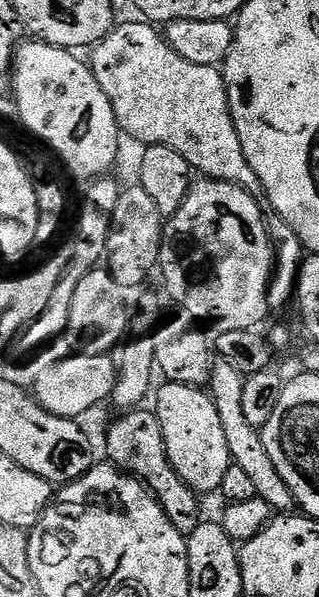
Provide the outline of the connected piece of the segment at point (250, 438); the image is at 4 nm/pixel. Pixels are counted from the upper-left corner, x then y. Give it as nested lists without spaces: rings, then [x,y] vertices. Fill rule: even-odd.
[[[224,360],[214,361],[213,371],[209,377],[207,392],[213,397],[215,408],[219,411],[219,420],[223,423],[223,436],[227,436],[227,448],[232,465],[243,468],[243,472],[253,481],[257,497],[267,500],[267,504],[275,512],[289,512],[295,503],[292,492],[283,484],[279,472],[275,472],[275,464],[271,464],[271,456],[267,456],[267,448],[261,439],[261,431],[251,428],[243,413],[243,388],[246,377],[235,372],[231,364]]]

